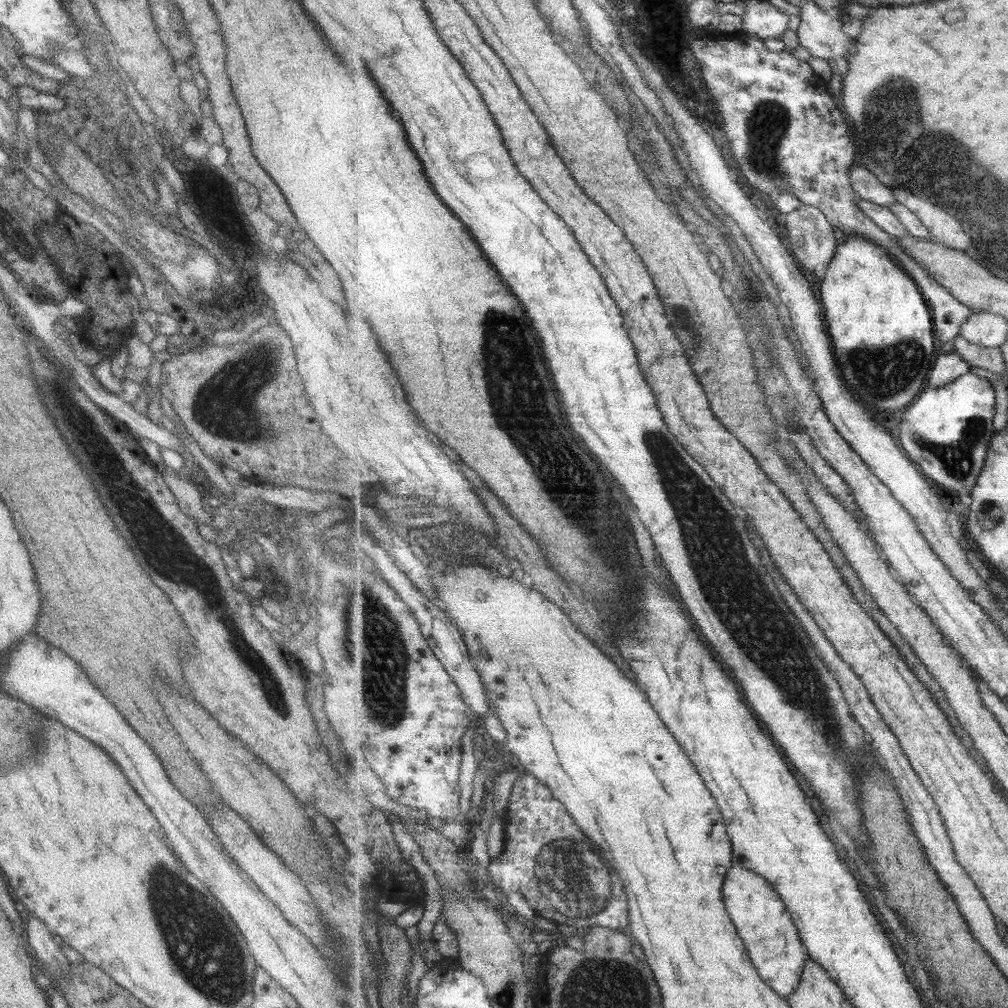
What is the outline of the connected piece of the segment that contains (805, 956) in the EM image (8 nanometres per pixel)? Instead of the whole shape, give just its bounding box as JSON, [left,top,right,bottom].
[725,866,810,999]

